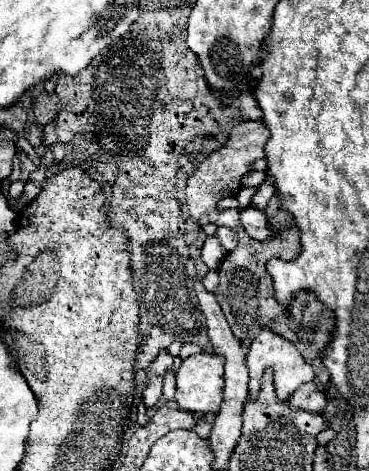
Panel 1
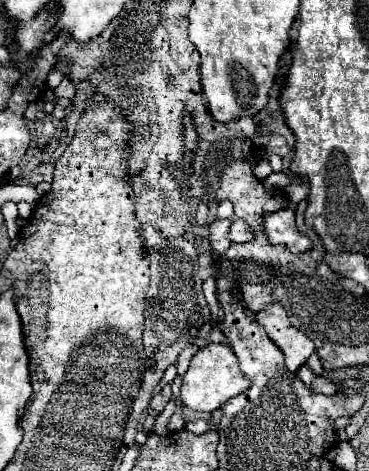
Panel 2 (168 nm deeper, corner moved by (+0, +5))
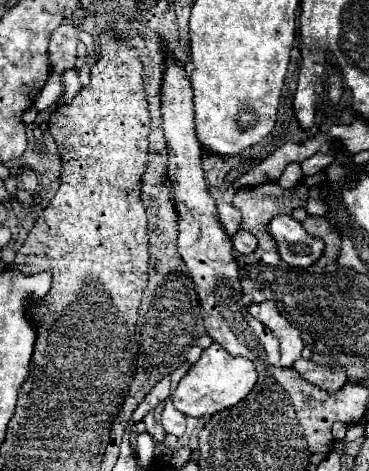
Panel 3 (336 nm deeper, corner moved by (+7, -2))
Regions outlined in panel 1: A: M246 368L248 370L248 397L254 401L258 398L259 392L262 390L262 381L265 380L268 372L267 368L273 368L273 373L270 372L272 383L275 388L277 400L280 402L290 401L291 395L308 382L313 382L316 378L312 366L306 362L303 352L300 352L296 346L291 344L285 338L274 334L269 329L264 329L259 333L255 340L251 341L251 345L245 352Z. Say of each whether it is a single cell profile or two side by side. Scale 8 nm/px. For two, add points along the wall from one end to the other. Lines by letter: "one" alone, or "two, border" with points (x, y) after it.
A: one

